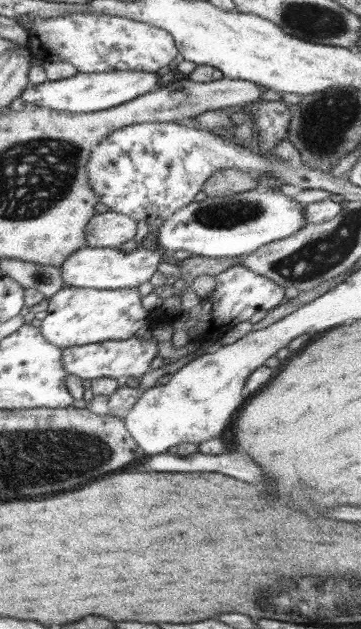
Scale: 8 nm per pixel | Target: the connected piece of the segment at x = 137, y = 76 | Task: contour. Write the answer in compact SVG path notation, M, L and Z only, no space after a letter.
M107 71L107 73L79 73L74 77L60 81L47 81L41 85L31 85L21 93L23 103L27 106L39 106L55 111L71 113L93 113L111 109L127 103L145 93L160 88L160 75L147 71Z

